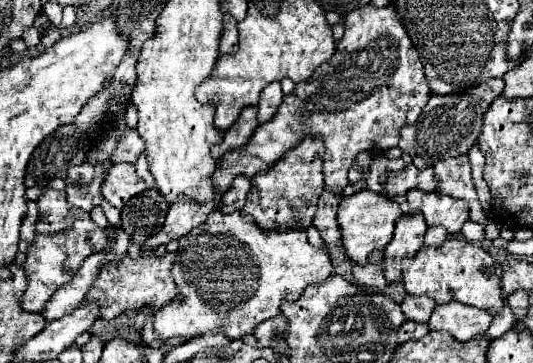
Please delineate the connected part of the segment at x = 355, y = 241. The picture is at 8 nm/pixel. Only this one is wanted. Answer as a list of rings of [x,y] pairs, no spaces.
[[[361,190],[355,192],[353,196],[345,196],[339,204],[339,226],[341,226],[341,234],[343,234],[343,248],[347,252],[347,256],[355,262],[355,264],[367,264],[367,256],[375,250],[383,250],[391,238],[393,238],[393,230],[395,230],[395,222],[401,216],[401,208],[397,202],[375,194],[371,190]]]

